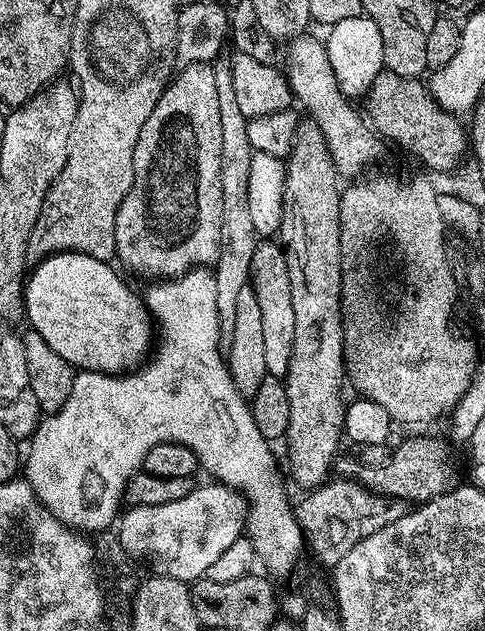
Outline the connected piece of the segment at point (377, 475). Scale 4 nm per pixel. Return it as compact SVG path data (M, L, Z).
M416 435L413 439L402 440L394 447L390 461L386 461L386 465L381 467L371 467L361 463L356 457L340 457L334 464L334 471L337 476L354 479L371 491L393 499L403 499L412 505L423 505L446 491L446 487L440 484L440 478L444 475L444 447L428 435Z

